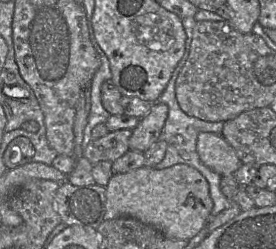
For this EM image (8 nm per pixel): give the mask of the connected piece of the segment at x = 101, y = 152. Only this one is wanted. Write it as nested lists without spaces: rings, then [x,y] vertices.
[[[133,130],[109,132],[104,137],[91,140],[83,150],[83,156],[93,165],[101,161],[114,162],[129,151],[129,139]]]

